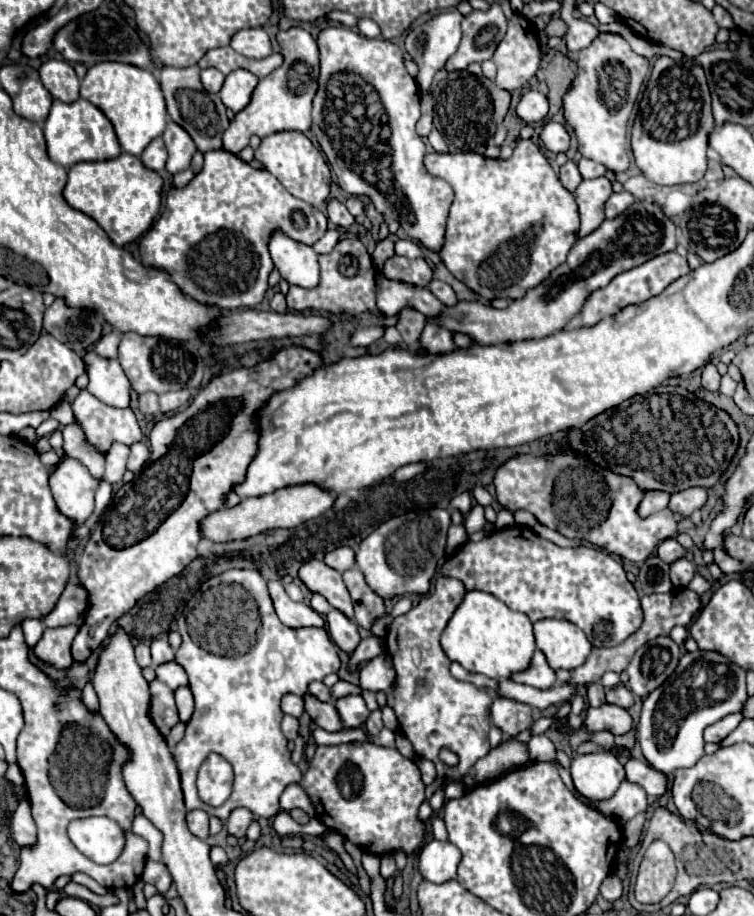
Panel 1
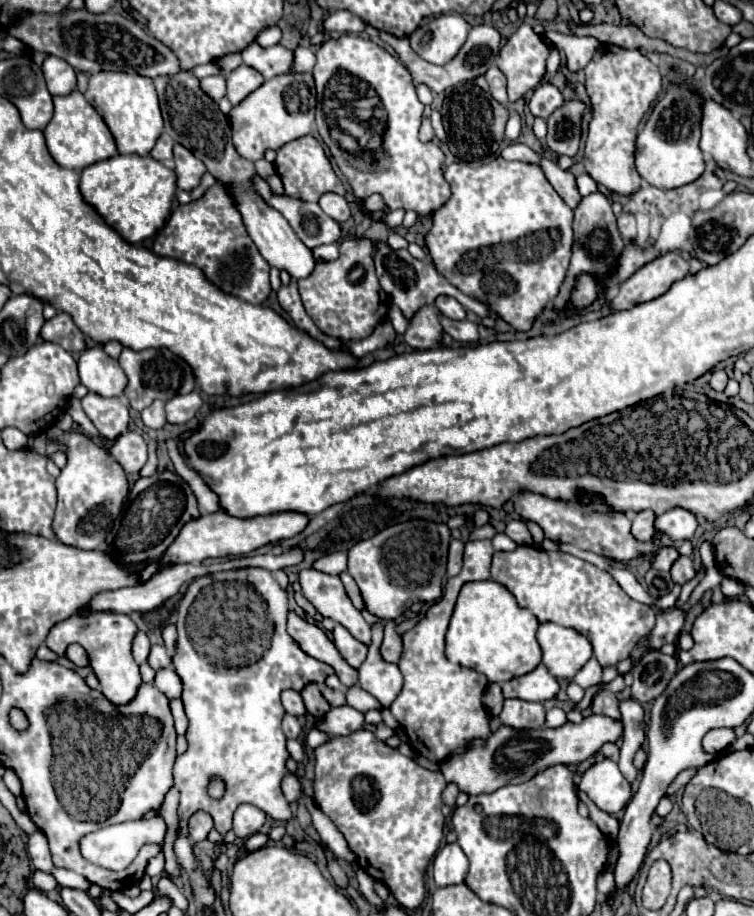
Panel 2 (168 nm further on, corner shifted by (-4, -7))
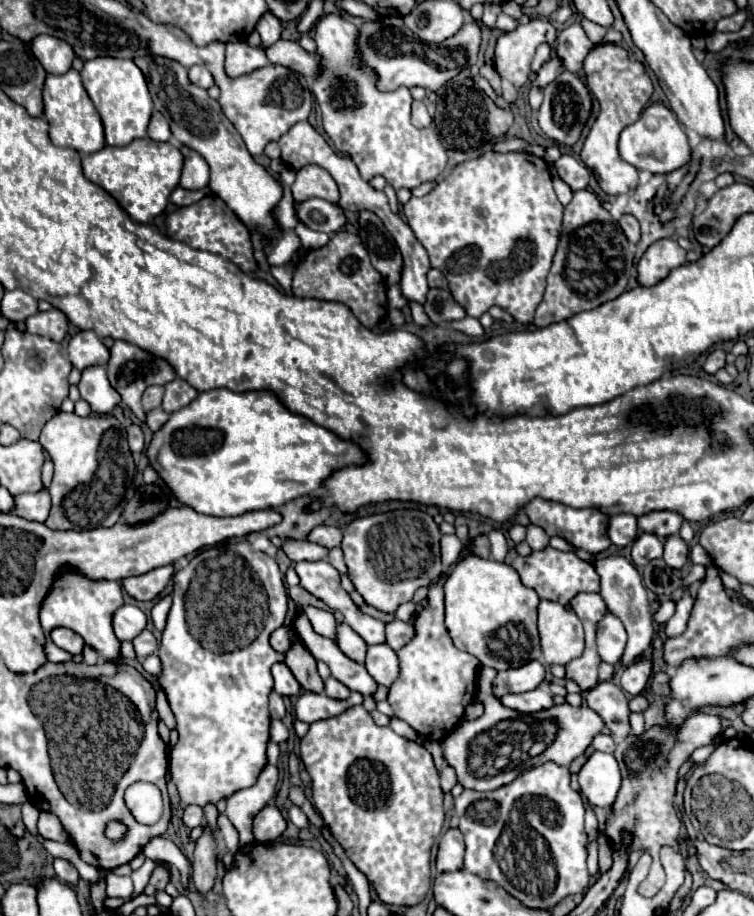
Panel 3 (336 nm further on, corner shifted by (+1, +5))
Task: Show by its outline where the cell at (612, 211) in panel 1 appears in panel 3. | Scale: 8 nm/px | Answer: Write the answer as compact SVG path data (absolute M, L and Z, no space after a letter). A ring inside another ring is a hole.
M625 214L625 216L619 220L619 224L621 224L621 228L623 228L623 232L625 232L625 236L629 238L629 242L631 242L631 244L637 244L637 242L641 240L639 222L637 222L633 216Z

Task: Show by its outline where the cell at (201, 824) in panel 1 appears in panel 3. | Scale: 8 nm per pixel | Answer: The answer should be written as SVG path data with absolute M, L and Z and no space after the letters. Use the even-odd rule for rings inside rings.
M187 806L183 812L183 824L187 828L195 828L203 824L203 808L201 806Z

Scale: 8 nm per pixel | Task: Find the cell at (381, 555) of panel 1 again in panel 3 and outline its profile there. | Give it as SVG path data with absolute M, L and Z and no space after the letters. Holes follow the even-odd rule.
M393 510L353 520L343 534L343 554L347 574L363 600L387 614L413 598L417 588L429 586L441 576L439 554L441 532L433 518L421 510Z

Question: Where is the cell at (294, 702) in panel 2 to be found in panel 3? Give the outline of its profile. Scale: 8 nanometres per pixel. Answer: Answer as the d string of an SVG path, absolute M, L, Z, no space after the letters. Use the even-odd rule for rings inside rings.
M285 662L273 664L271 674L273 674L273 680L275 680L275 686L273 686L275 692L279 692L281 696L295 696L295 694L299 694L301 686L299 686L297 678L293 676L293 672L287 668Z

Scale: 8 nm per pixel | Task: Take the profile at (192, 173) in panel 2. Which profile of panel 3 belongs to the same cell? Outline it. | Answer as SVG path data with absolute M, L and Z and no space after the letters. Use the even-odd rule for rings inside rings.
M181 148L185 154L185 164L183 164L183 174L181 174L181 188L185 190L201 190L209 184L209 166L207 162L193 150Z

